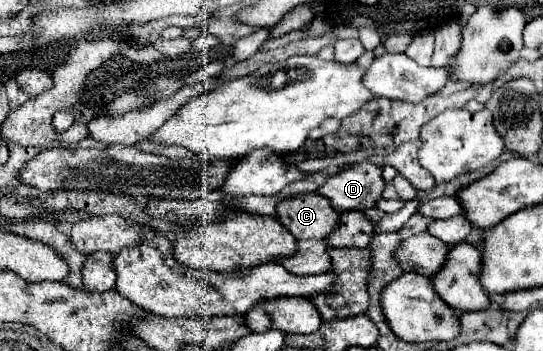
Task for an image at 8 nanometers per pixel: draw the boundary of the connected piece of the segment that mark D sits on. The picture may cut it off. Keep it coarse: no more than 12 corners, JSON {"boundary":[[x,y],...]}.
{"boundary":[[363,160],[329,176],[319,194],[337,212],[373,208],[383,168]]}

